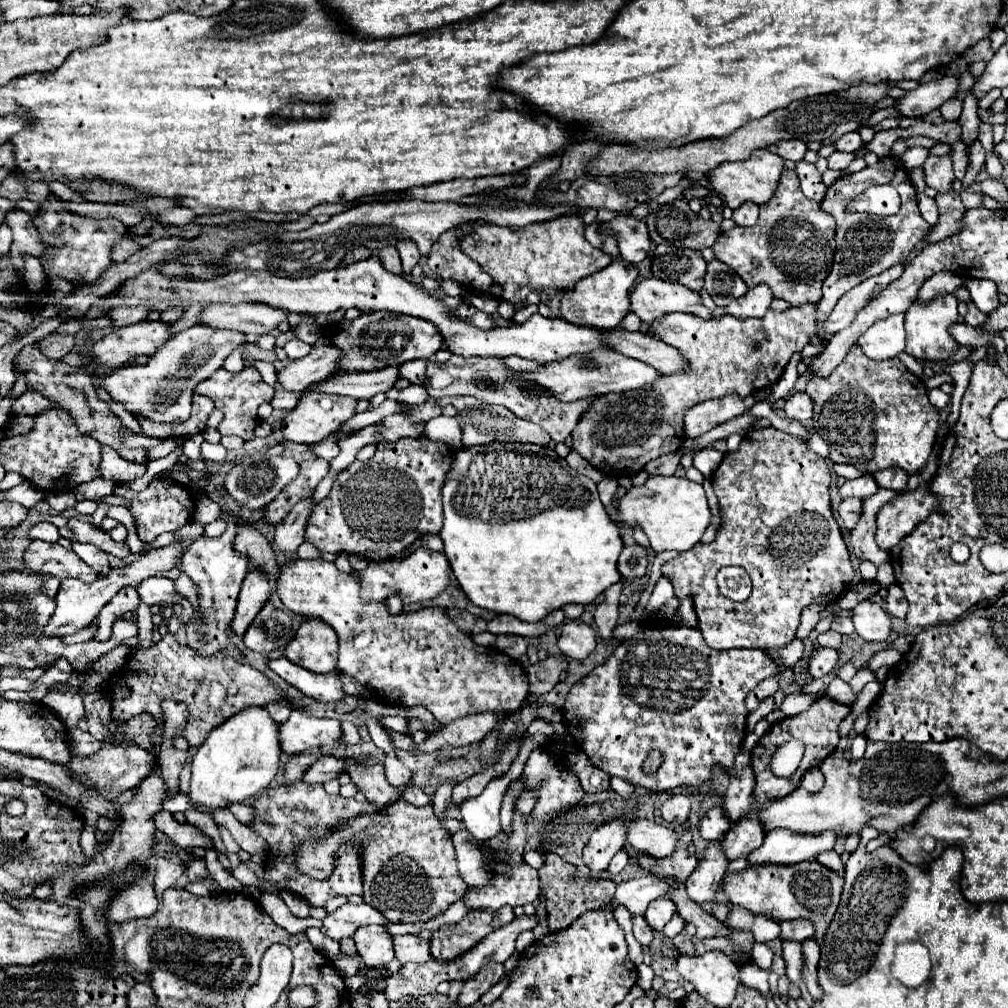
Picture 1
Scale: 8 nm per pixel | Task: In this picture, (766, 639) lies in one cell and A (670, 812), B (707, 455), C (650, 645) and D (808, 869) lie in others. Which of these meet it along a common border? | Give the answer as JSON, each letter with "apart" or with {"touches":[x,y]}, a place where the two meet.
{"A":"apart","B":{"touches":[717,467]},"C":{"touches":[728,649]},"D":"apart"}

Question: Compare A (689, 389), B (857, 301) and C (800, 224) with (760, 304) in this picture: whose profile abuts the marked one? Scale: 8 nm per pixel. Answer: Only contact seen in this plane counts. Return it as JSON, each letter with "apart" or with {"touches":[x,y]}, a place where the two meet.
{"A":{"touches":[740,317]},"B":"apart","C":{"touches":[765,284]}}

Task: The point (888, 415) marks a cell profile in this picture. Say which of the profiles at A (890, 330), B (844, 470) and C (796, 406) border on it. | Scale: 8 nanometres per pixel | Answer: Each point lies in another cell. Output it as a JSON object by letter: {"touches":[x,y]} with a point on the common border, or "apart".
{"A":{"touches":[871,357]},"B":{"touches":[849,464]},"C":{"touches":[812,403]}}

